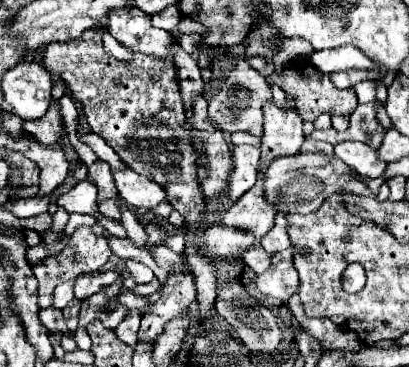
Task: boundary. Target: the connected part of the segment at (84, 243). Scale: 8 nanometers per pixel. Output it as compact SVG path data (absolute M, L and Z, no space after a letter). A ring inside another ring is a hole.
M80 227L76 229L76 233L72 235L72 239L66 243L64 251L58 255L58 257L50 257L50 259L44 259L42 263L34 265L32 271L34 271L34 277L38 279L38 291L40 291L40 307L46 309L46 307L52 307L52 293L56 289L56 285L64 283L64 281L72 281L76 279L78 275L82 273L92 273L92 271L98 271L102 269L106 263L108 263L108 257L112 254L108 242L104 237L96 237L90 227Z

